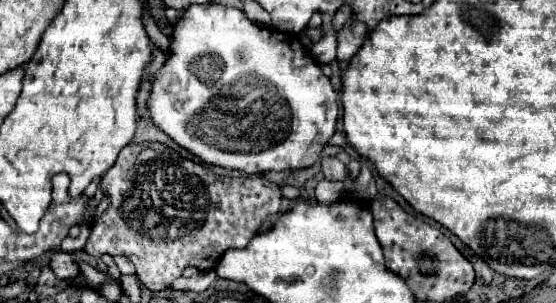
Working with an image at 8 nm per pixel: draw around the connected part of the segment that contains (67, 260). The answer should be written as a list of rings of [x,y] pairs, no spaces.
[[[56,250],[56,252],[50,254],[50,268],[52,268],[52,272],[56,274],[58,280],[74,278],[80,272],[80,268],[74,262],[74,258],[70,254],[62,252],[62,250]]]

